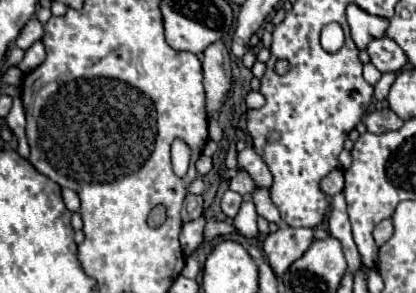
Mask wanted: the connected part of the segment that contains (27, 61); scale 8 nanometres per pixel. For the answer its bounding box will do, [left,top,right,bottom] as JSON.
[18,40,46,72]

